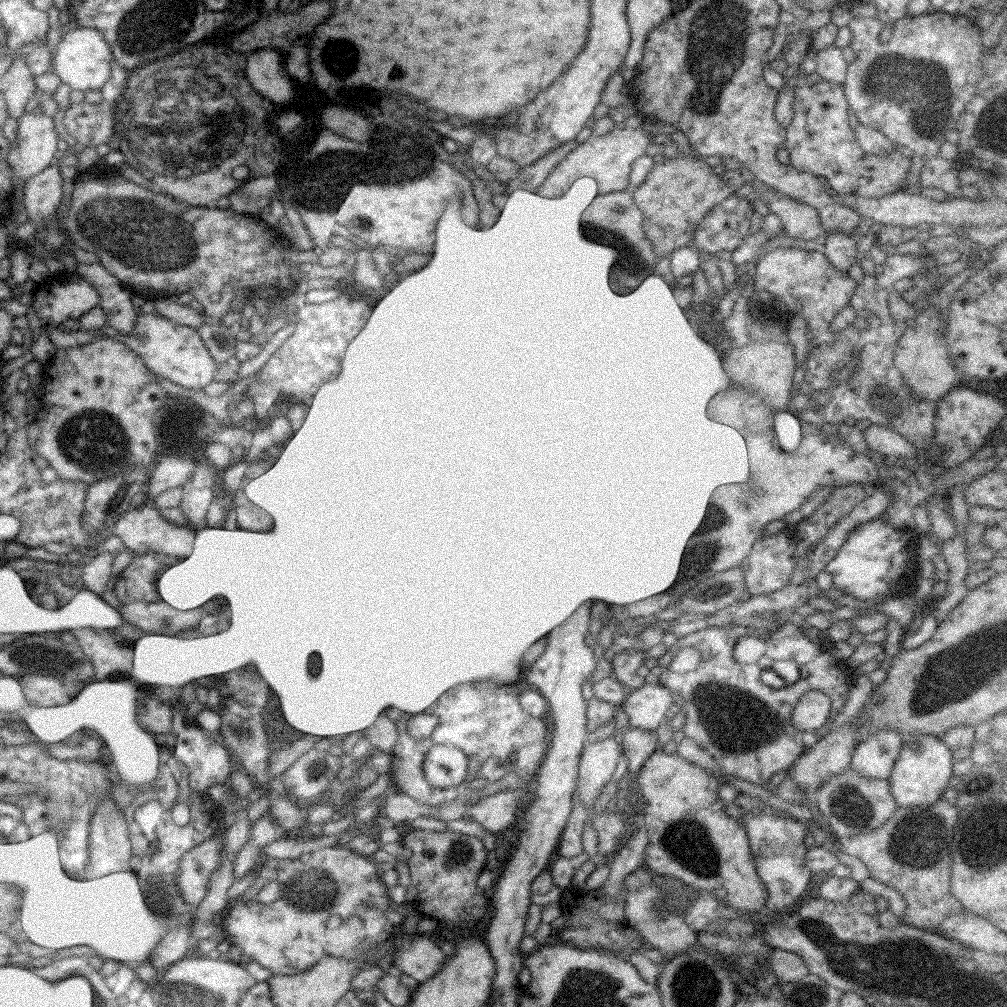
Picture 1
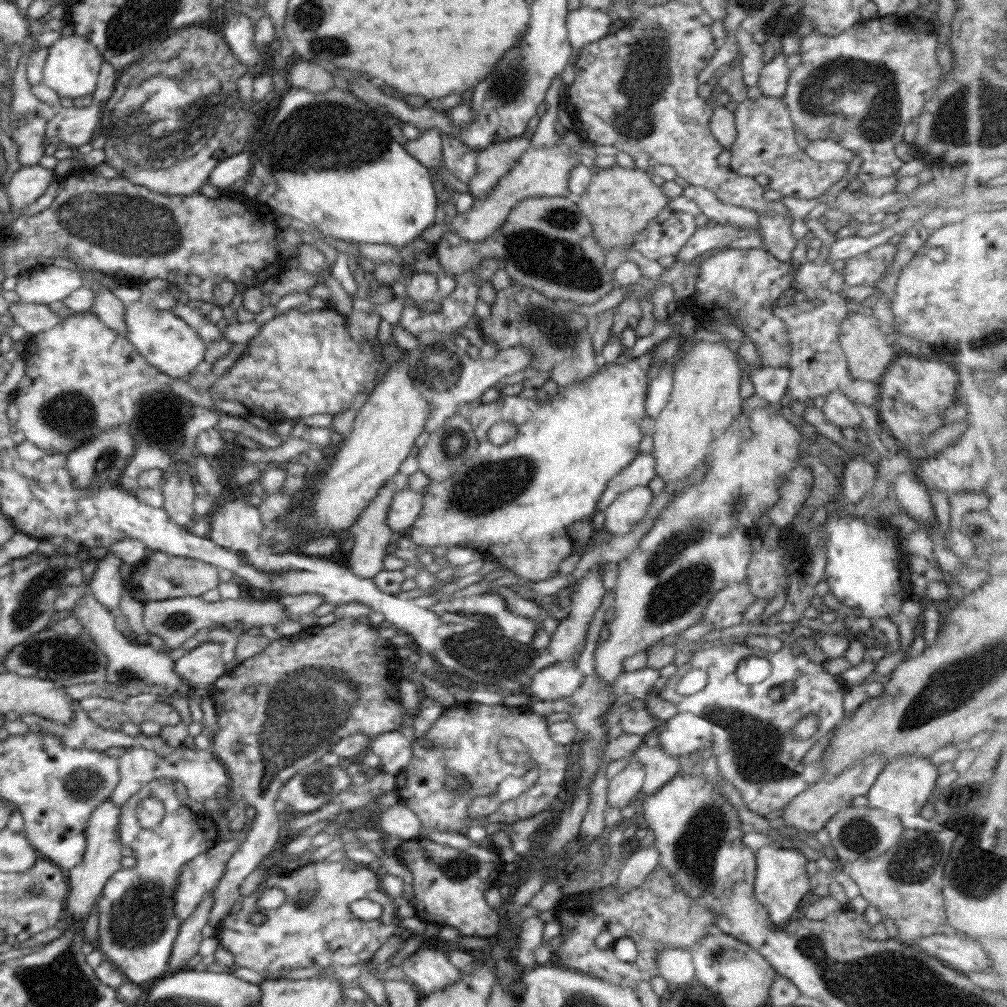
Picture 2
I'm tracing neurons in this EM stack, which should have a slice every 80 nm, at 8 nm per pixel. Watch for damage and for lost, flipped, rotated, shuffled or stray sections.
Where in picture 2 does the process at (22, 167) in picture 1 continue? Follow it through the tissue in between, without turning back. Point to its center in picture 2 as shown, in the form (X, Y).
(31, 137)

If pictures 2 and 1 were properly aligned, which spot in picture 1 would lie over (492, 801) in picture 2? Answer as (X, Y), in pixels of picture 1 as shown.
(479, 782)

